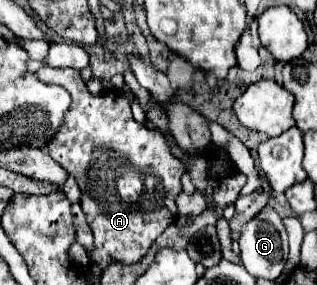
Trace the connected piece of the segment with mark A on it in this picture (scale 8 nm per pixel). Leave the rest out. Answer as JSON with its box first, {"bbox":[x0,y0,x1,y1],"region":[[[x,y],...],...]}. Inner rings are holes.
{"bbox":[37,68,185,268],"region":[[[41,68],[37,70],[43,82],[61,84],[71,94],[71,108],[67,118],[63,120],[63,134],[51,142],[47,152],[53,160],[57,160],[69,174],[79,178],[79,186],[83,190],[81,208],[87,216],[87,222],[95,236],[93,260],[105,268],[111,260],[121,260],[125,264],[139,262],[149,252],[151,244],[163,234],[163,230],[177,220],[175,198],[181,192],[179,178],[185,172],[185,166],[169,152],[167,142],[159,130],[149,130],[133,120],[129,102],[123,102],[123,96],[115,90],[105,90],[99,96],[93,96],[85,82],[79,76],[79,70],[71,68]]]}

